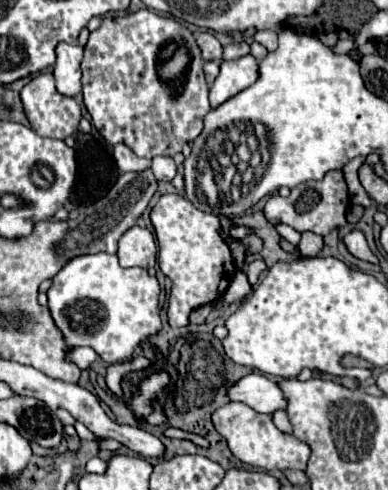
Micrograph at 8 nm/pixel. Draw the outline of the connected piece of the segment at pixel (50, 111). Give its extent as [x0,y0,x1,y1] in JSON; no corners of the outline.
[20,71,80,139]

